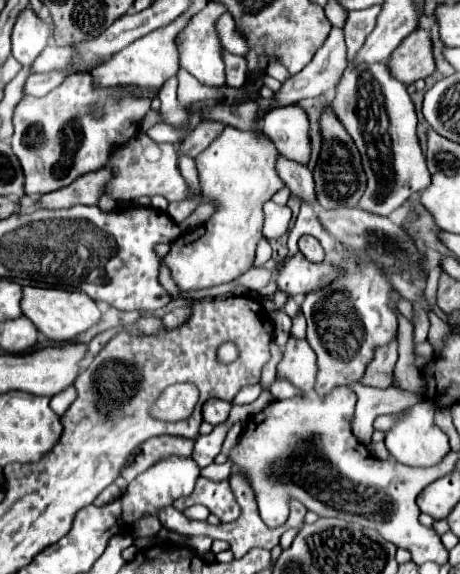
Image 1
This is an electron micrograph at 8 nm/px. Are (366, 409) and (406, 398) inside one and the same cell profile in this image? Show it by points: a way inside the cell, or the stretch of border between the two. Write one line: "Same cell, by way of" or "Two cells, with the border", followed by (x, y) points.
Same cell, by way of (381, 396)

